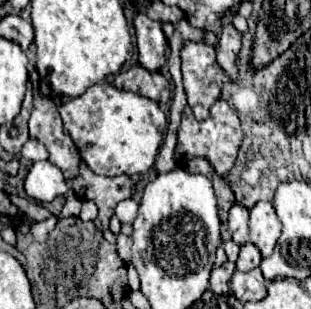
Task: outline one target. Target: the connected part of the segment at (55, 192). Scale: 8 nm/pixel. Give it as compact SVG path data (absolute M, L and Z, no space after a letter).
M48 160L32 164L24 188L26 194L36 202L52 202L56 196L66 196L70 192L60 168L56 168Z

